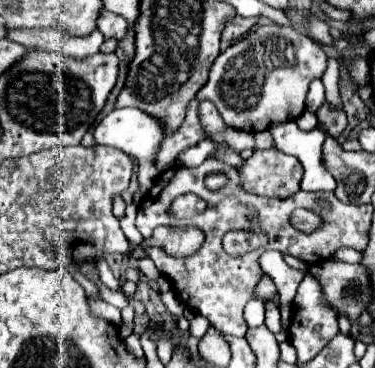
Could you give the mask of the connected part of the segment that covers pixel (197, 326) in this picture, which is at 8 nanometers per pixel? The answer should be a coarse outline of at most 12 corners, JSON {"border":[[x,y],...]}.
{"border":[[185,308],[189,334],[201,338],[209,322],[191,308]]}

